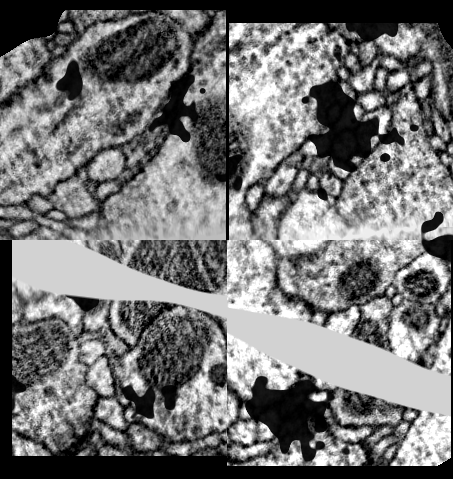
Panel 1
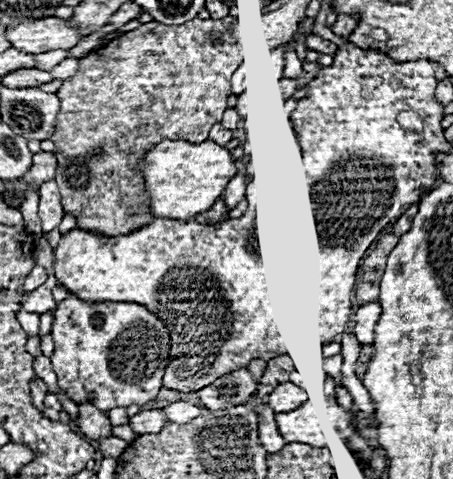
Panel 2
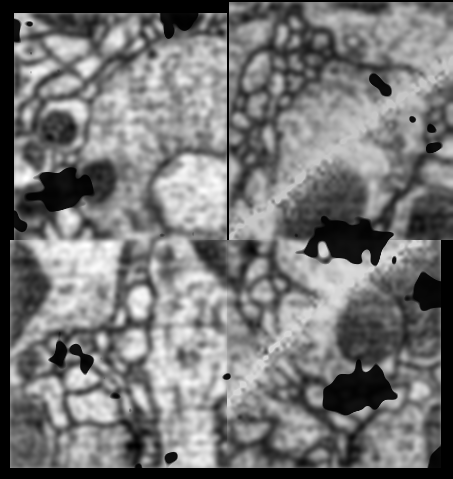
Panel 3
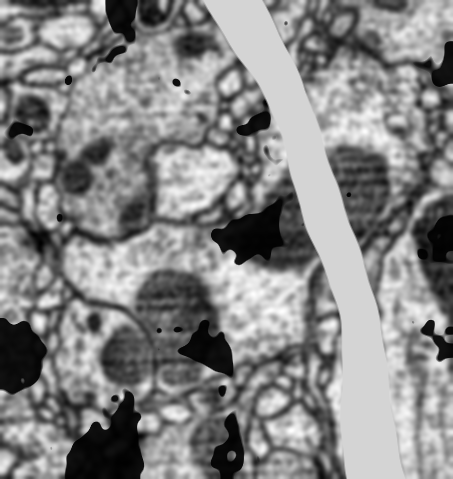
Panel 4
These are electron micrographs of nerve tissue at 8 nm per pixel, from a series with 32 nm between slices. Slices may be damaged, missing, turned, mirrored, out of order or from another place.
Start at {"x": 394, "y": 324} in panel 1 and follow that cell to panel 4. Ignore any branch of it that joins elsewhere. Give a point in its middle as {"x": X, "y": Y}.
{"x": 8, "y": 158}

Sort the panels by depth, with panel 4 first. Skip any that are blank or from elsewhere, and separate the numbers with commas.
4, 2, 3, 1

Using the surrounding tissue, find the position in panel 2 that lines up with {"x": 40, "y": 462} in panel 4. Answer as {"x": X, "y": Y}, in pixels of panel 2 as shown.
{"x": 46, "y": 459}

